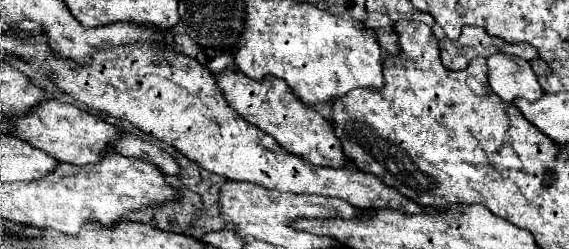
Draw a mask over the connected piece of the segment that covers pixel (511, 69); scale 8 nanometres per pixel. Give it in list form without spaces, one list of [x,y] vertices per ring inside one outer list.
[[[492,54],[488,58],[488,82],[504,102],[512,102],[518,96],[534,102],[544,94],[530,64],[508,54]]]

